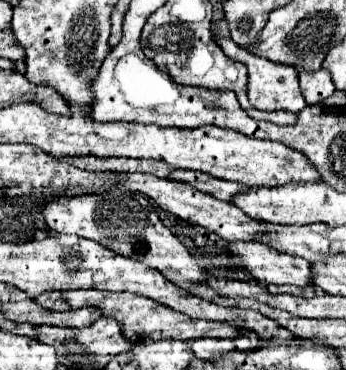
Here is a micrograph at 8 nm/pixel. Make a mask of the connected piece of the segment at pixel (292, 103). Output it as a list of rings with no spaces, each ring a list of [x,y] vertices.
[[[224,20],[214,22],[212,28],[216,28],[216,44],[224,50],[226,56],[246,64],[250,80],[248,80],[248,98],[250,102],[258,108],[258,110],[288,110],[288,112],[300,112],[300,108],[306,106],[304,96],[300,92],[298,86],[298,72],[292,66],[280,66],[280,64],[272,64],[260,56],[252,56],[250,52],[246,52],[244,48],[236,46],[234,40],[230,40],[230,32],[228,32],[228,24],[224,24]]]

